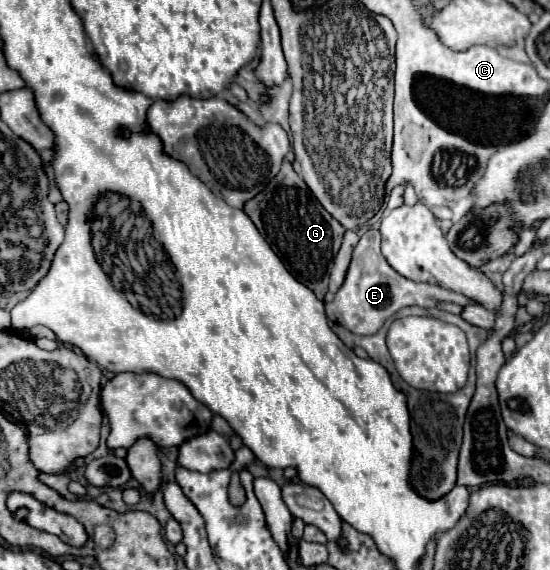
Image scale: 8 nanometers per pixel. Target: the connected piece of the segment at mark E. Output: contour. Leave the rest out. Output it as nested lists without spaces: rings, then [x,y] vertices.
[[[369,229],[357,243],[353,251],[353,259],[345,277],[343,287],[335,293],[335,299],[325,305],[325,315],[327,319],[347,327],[355,335],[375,335],[383,323],[393,317],[399,309],[409,307],[409,305],[419,305],[425,309],[433,309],[439,301],[451,301],[457,305],[475,305],[477,301],[451,291],[443,289],[439,285],[429,285],[429,283],[415,283],[391,269],[391,265],[385,261],[379,249],[381,235],[375,229]]]

